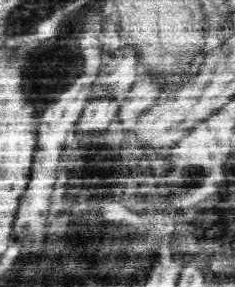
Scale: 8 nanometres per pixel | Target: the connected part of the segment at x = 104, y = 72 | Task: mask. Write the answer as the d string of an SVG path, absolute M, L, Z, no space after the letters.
M129 52L127 56L115 56L111 60L103 60L105 64L99 68L93 84L91 84L91 92L89 92L89 104L95 100L111 100L117 96L123 96L123 92L127 92L131 88L131 84L135 82L137 70L135 66L135 58Z

